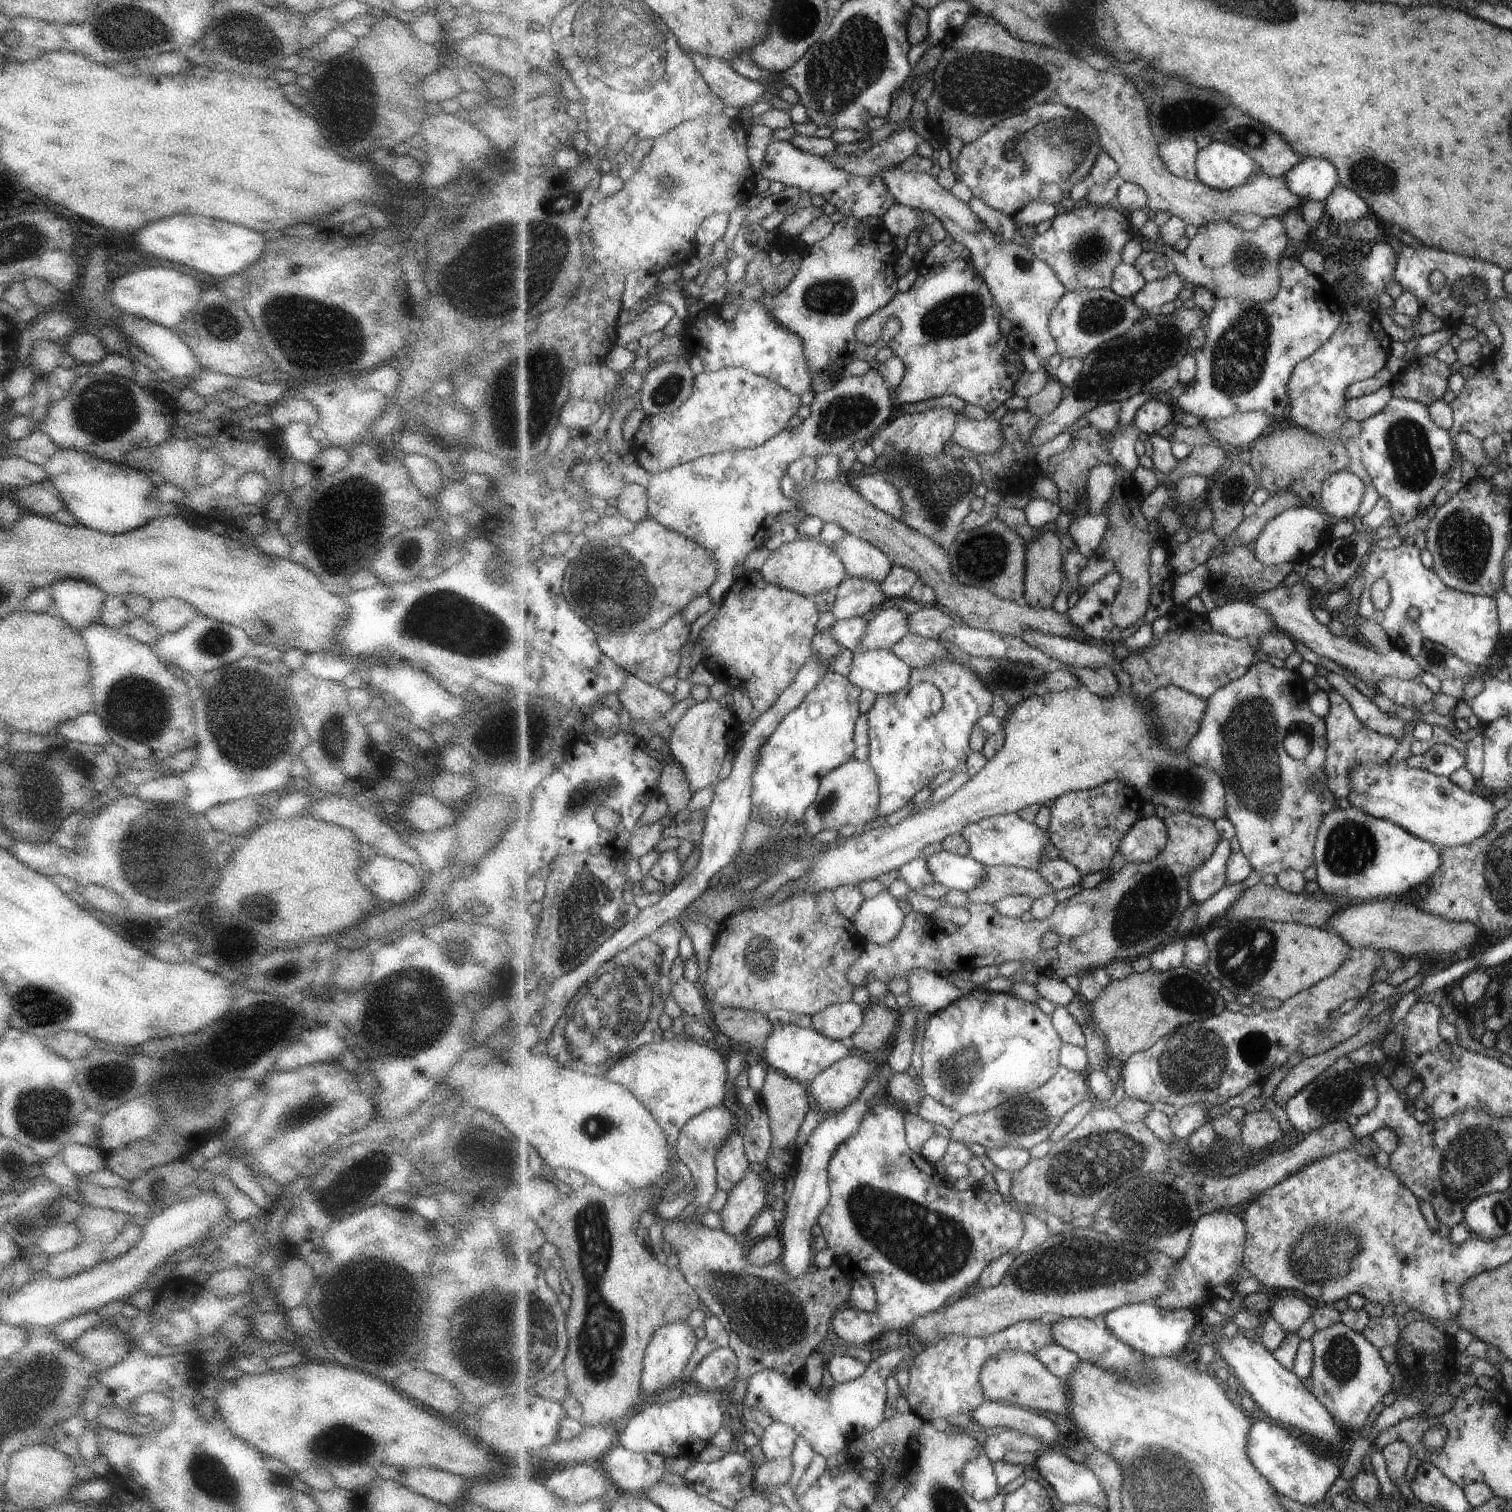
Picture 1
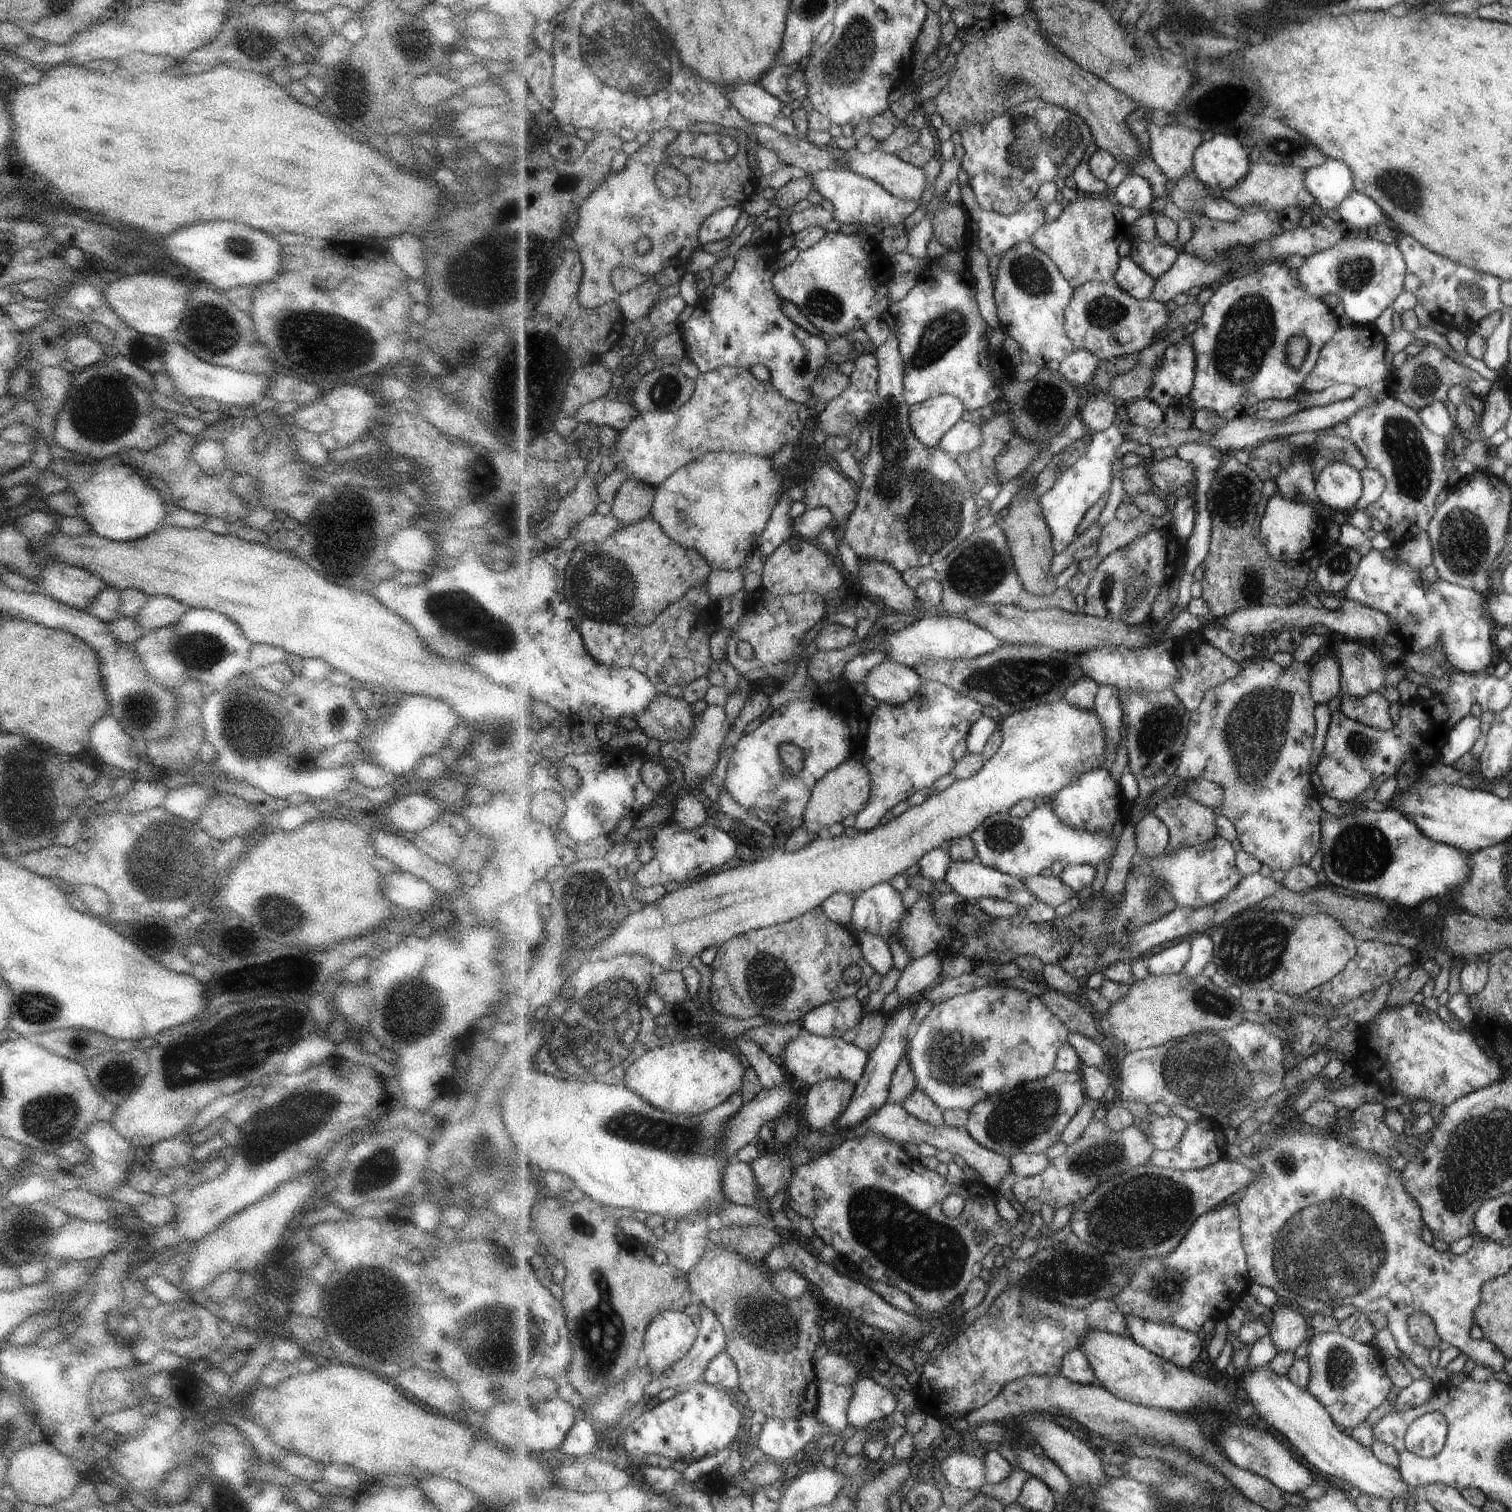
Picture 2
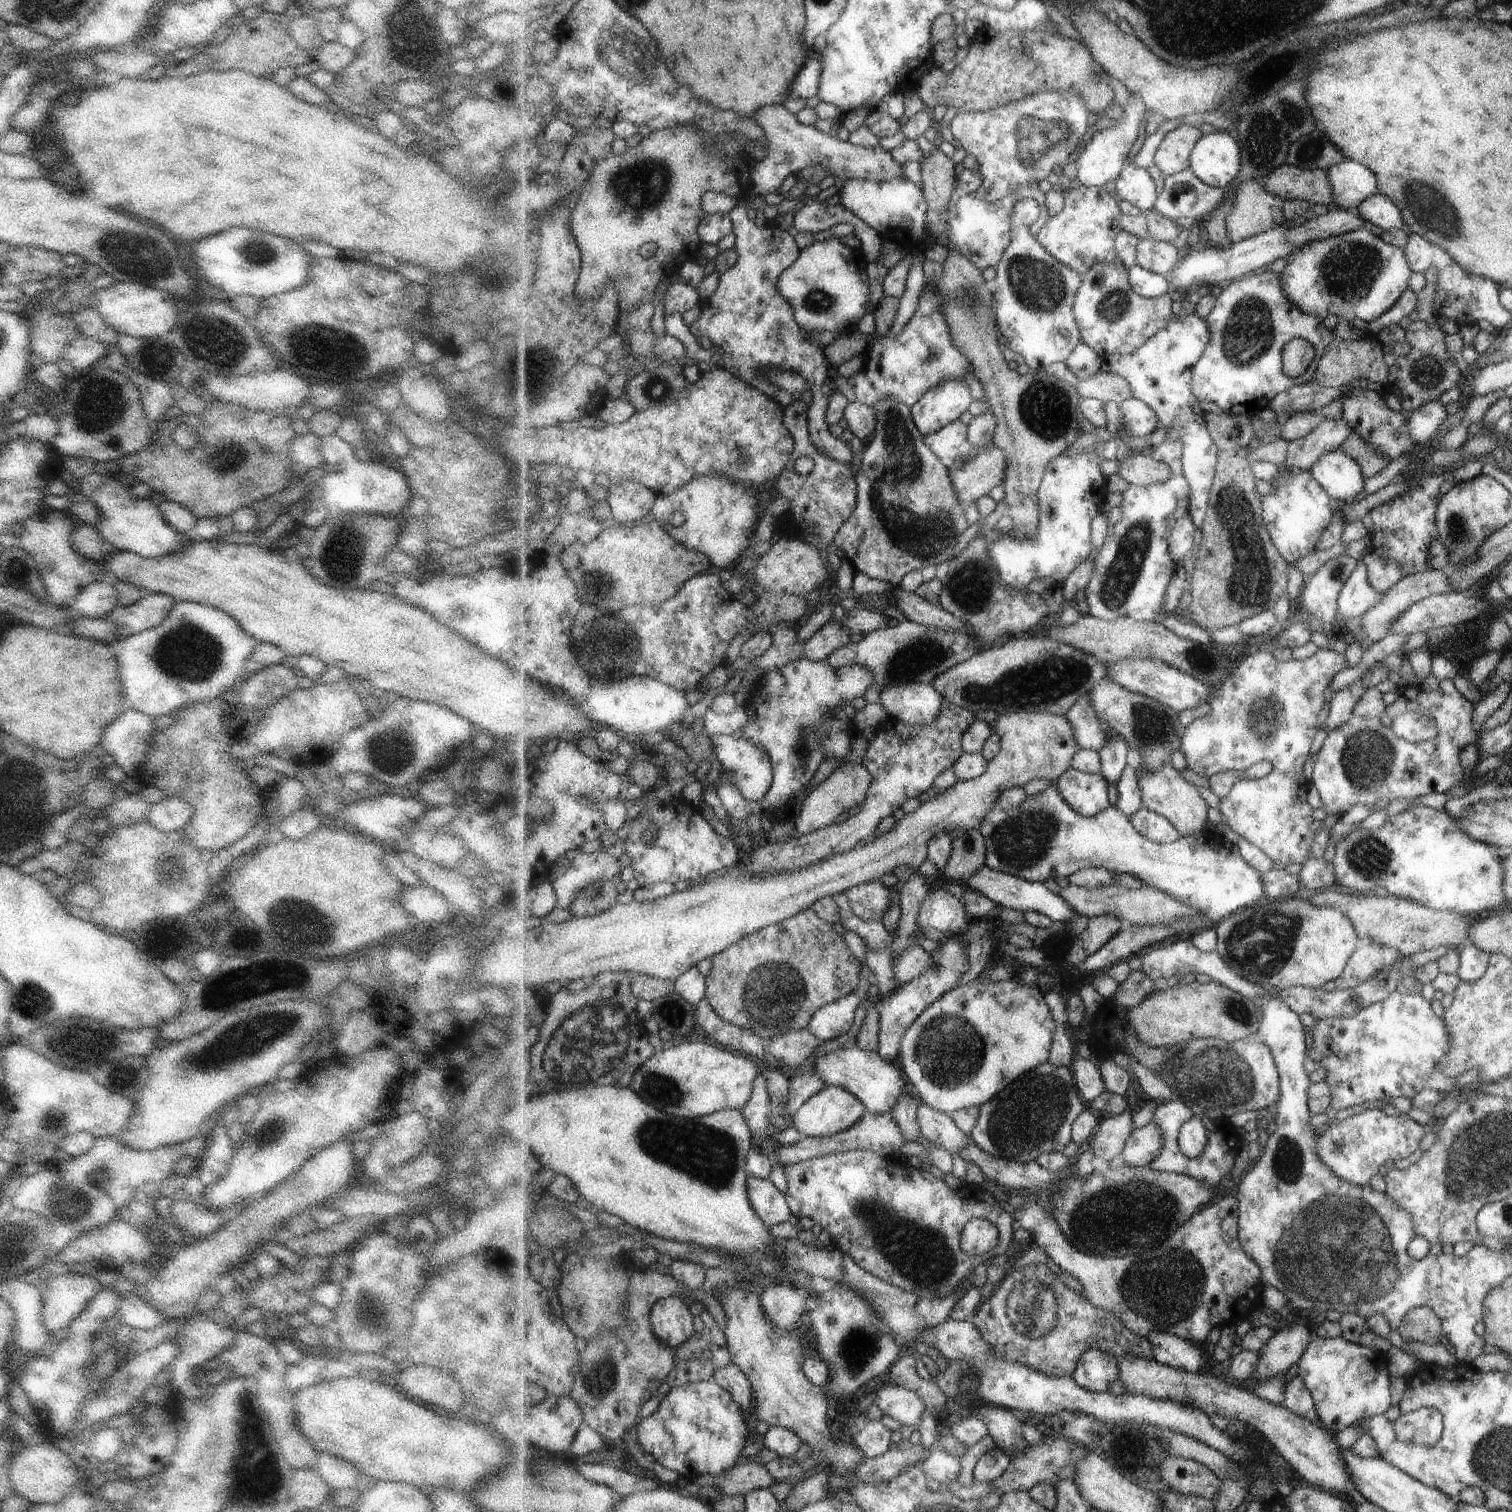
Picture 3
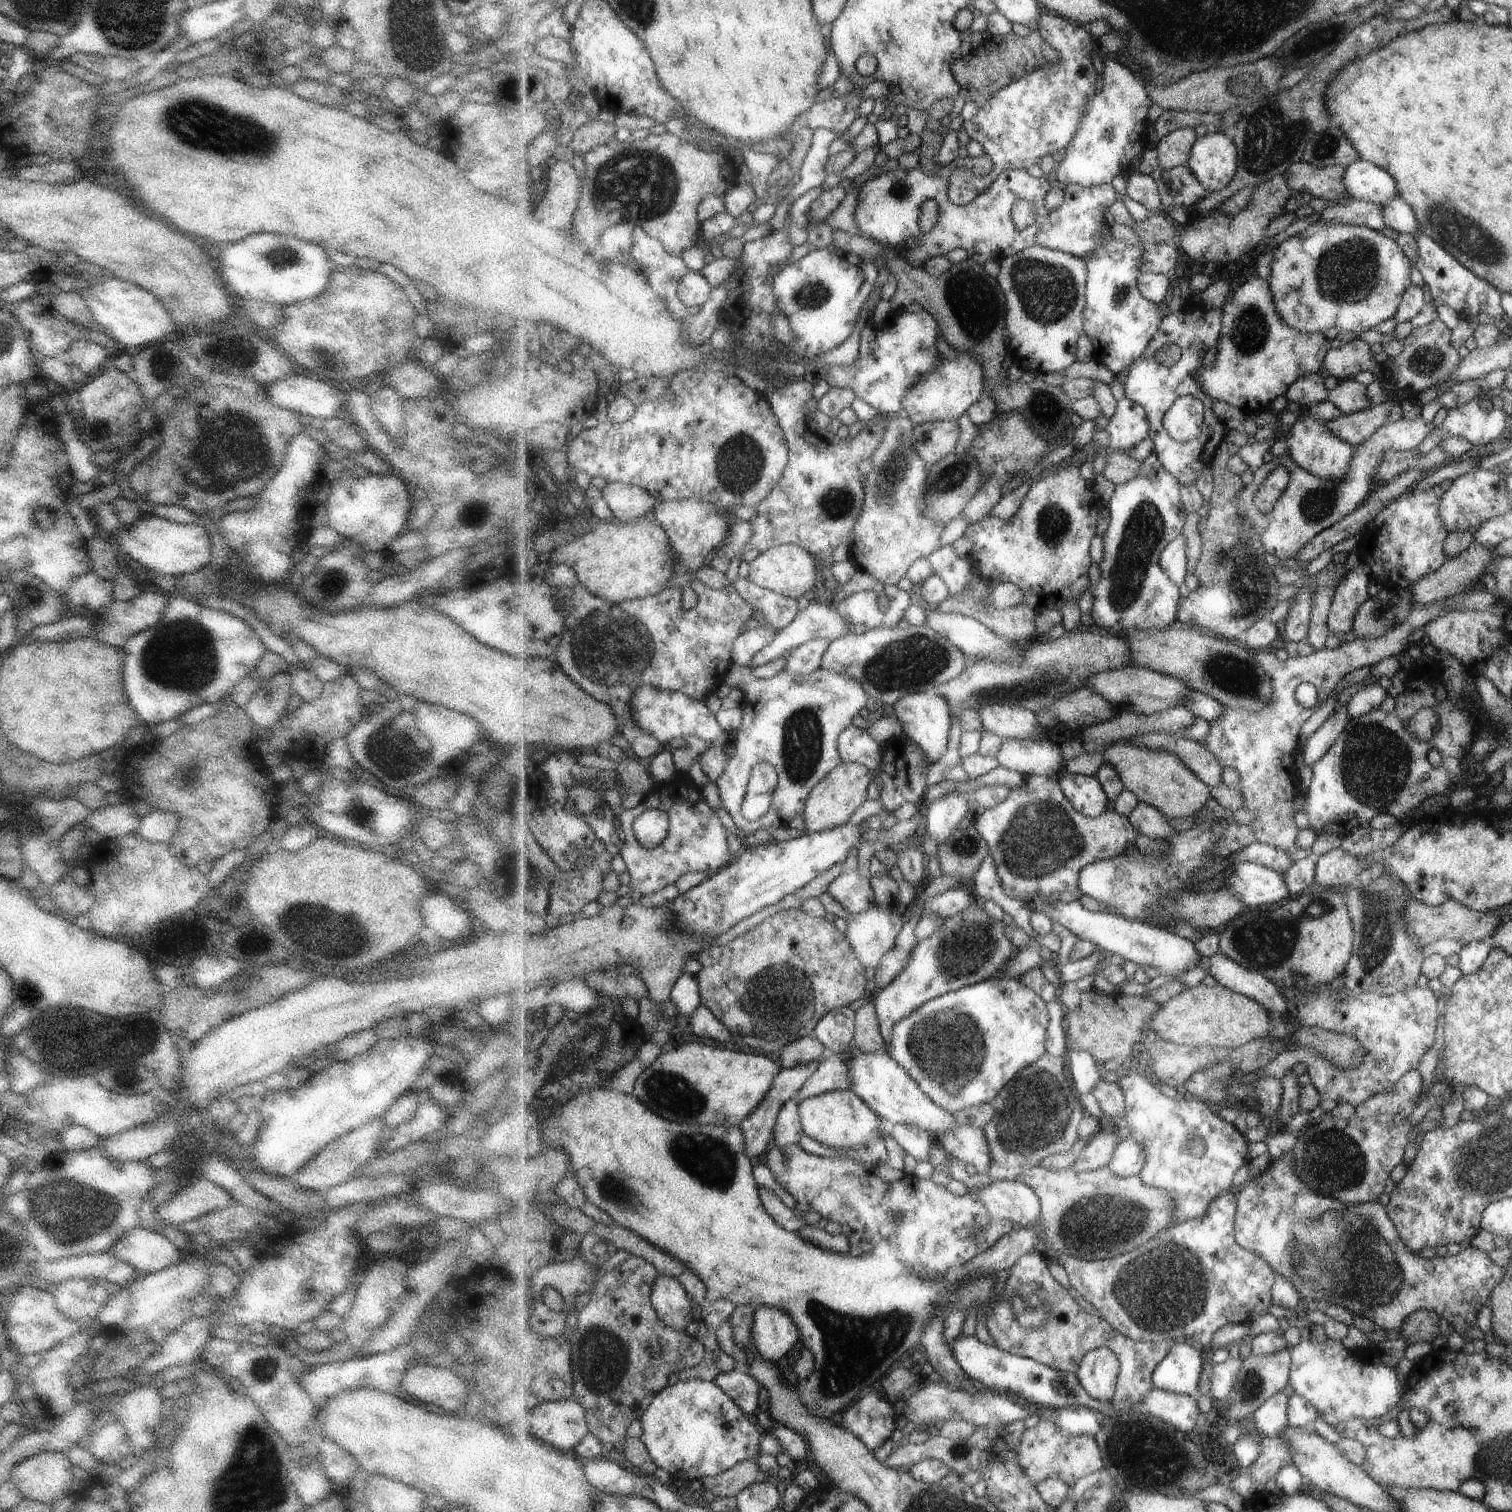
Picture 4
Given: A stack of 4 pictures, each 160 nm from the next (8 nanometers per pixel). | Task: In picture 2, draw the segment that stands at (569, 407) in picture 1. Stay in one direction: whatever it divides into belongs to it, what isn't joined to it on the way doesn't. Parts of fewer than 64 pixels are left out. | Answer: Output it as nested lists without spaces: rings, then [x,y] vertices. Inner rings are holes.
[[[598,398],[585,406],[581,406],[575,414],[579,422],[593,426],[606,424],[617,431],[627,428],[637,416],[640,410],[630,400]]]

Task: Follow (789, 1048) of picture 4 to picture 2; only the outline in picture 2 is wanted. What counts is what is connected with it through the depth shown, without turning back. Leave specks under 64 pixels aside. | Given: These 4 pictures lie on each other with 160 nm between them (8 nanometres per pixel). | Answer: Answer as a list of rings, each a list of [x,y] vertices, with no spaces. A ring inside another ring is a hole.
[[[801,1021],[789,1024],[768,1023],[763,1027],[751,1028],[745,1033],[745,1038],[759,1044],[766,1054],[780,1061],[787,1044],[791,1044],[791,1040],[795,1040],[801,1030],[804,1030]]]

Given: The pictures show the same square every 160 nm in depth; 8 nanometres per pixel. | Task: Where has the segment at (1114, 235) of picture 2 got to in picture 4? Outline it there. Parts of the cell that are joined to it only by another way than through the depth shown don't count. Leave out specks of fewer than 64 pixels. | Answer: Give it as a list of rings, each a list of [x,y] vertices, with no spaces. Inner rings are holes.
[[[1071,183],[1066,185],[1063,204],[1057,210],[1049,213],[1046,223],[1043,223],[1037,235],[1037,243],[1056,251],[1063,251],[1073,256],[1087,259],[1104,244],[1104,232],[1108,229],[1105,214],[1110,206],[1121,195],[1113,183],[1103,183],[1094,187],[1084,187]]]

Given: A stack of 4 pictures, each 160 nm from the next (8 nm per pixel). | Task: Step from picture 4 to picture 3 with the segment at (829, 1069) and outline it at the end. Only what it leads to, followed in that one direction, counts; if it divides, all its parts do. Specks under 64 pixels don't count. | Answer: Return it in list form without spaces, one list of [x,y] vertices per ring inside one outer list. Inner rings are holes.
[[[807,1072],[803,1075],[797,1074],[790,1079],[789,1102],[787,1102],[787,1112],[794,1116],[817,1092],[821,1092],[827,1086],[823,1076],[817,1072]]]

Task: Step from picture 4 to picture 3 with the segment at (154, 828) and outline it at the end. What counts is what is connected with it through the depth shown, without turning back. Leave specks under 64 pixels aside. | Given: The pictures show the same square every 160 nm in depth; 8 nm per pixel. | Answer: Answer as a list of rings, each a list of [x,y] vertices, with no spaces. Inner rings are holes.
[[[163,797],[153,803],[146,819],[163,832],[181,831],[191,822],[192,804],[177,797]]]

